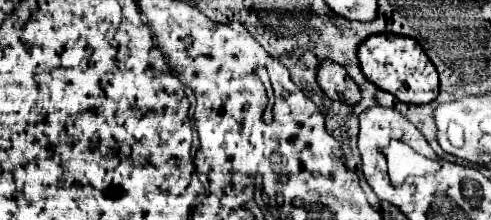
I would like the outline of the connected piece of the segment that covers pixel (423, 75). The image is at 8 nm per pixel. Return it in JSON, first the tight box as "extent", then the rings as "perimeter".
{"extent":[358,34,440,106],"perimeter":[[[376,34],[360,44],[358,60],[364,76],[370,82],[394,94],[404,104],[416,104],[416,106],[430,104],[438,96],[440,90],[438,72],[414,38],[396,36],[396,34]]]}

